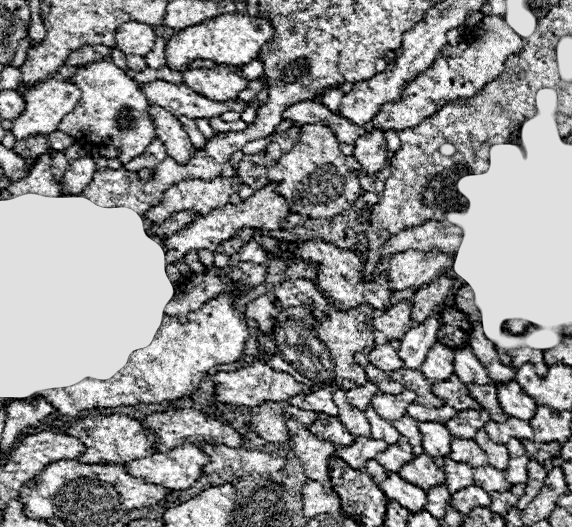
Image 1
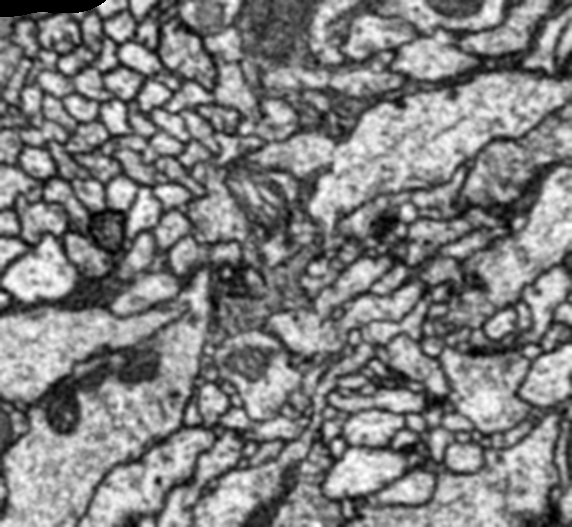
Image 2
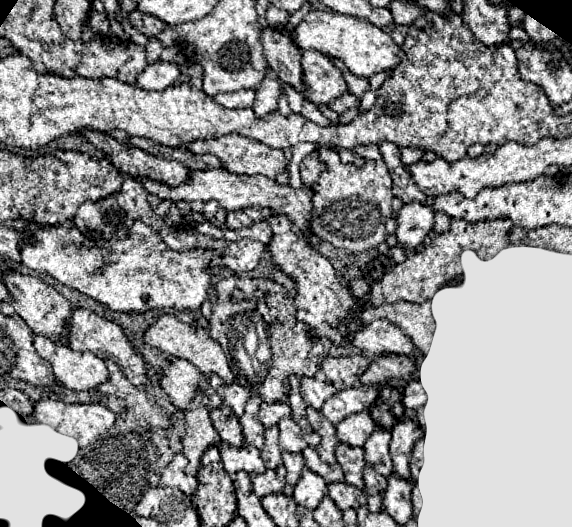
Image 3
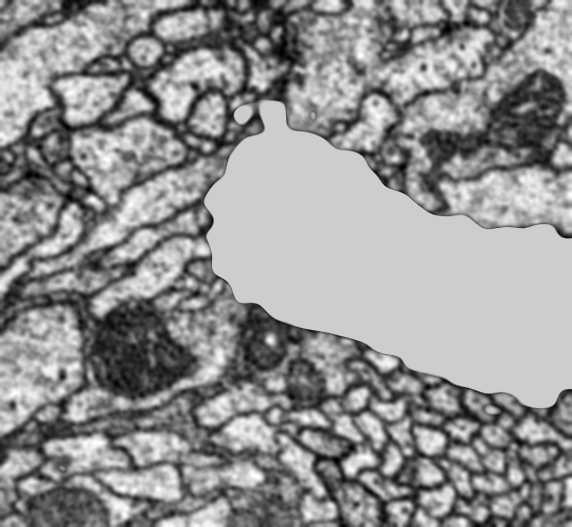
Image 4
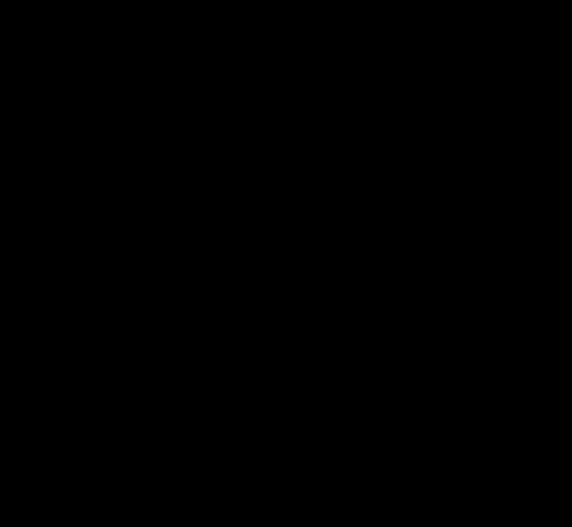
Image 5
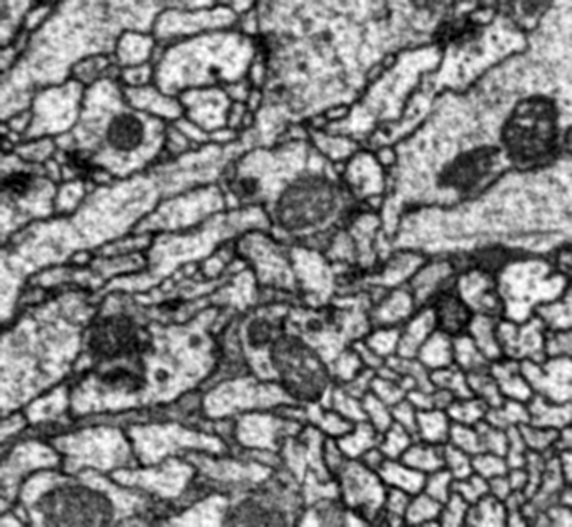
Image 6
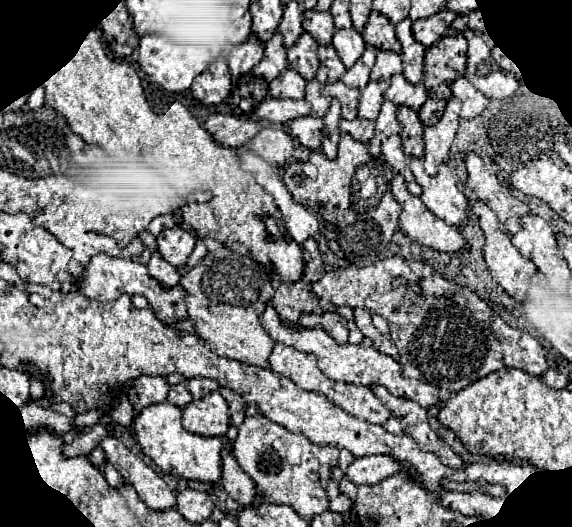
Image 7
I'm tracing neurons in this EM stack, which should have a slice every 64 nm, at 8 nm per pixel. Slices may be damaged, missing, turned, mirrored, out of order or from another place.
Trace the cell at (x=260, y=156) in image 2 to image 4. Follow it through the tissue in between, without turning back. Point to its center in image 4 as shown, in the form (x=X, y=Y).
(x=248, y=395)

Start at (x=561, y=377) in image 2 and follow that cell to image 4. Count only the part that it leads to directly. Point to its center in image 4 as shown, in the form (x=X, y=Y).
(x=85, y=98)

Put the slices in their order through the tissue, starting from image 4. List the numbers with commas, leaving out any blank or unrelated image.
4, 7, 6, 3, 1, 2

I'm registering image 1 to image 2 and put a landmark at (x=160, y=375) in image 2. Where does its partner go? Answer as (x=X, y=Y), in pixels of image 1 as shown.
(x=421, y=180)

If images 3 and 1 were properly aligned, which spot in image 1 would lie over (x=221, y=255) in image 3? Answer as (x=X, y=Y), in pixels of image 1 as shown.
(x=228, y=293)

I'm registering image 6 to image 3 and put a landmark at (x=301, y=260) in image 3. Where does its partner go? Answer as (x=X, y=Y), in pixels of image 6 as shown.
(x=293, y=262)

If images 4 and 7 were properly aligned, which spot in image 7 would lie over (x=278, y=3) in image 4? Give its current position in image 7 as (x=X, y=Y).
(x=79, y=424)

